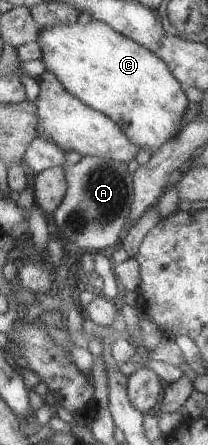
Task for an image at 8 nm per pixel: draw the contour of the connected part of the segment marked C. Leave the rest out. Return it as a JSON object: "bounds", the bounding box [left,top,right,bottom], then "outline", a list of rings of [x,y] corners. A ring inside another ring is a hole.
{"bounds":[37,20,188,155],"outline":[[[97,20],[86,25],[76,23],[47,28],[41,31],[37,41],[44,55],[38,68],[54,72],[66,90],[117,122],[138,149],[148,147],[154,155],[179,133],[180,123],[188,107],[184,87],[173,77],[165,62],[150,49]]]}

